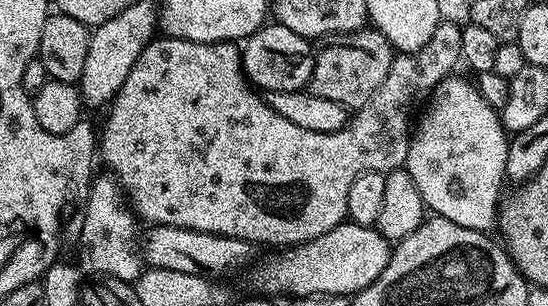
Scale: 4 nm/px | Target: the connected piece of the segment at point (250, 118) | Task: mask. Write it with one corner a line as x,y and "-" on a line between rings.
442,21
431,33
431,41
423,45
418,51
402,51
394,54
391,61
391,69
387,69
387,81
371,93
371,101
364,103
362,107
350,118
343,129
335,133
314,133
312,129
302,129
300,125
294,125
287,121
287,117
279,117
275,109
269,107
265,100
255,90
252,83
245,77
243,70
243,51
236,42
231,43
196,43
195,41
183,41
182,39
171,39
168,37
154,37
135,61
135,65
128,73
122,88
114,96
111,106
108,108
109,116
105,119
105,128
99,131
99,159
110,167
112,178
119,184
120,190
127,196
130,208
142,220
146,219
149,225
179,225
183,229
195,229
199,233
215,233
223,237
235,237
248,243
264,245
264,243
285,243
281,245
296,245
306,243
315,237
323,237
331,229
346,222
349,210
347,209
347,192
364,171
399,171
405,166
408,156
408,147
411,136
411,121
409,125
409,114
413,106
424,100
426,96
434,92
445,79
457,71
457,63
462,62
461,46
463,37
462,28
449,21

